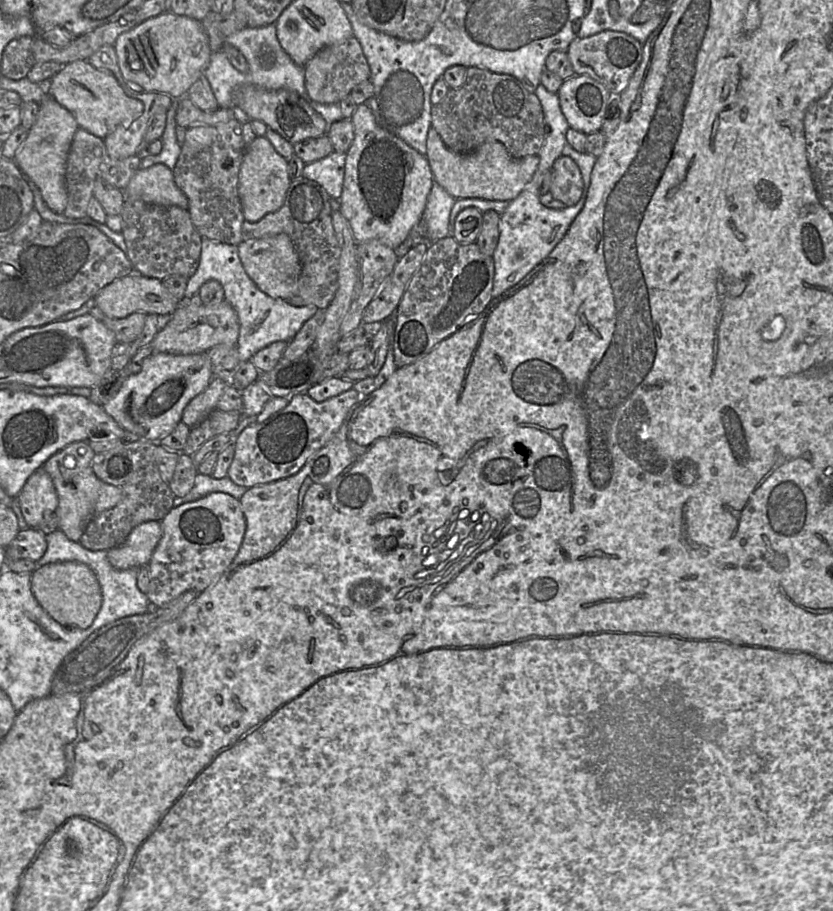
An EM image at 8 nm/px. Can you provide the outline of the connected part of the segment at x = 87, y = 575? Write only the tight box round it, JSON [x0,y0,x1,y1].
[30,561,102,629]

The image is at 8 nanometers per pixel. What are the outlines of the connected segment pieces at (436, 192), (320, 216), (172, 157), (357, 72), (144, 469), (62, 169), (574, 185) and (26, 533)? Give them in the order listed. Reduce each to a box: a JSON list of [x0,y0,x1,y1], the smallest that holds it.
[[411,179,455,243],[242,177,340,309],[140,110,181,170],[305,35,371,104],[79,439,174,550],[14,95,78,214],[550,155,583,206],[5,529,46,562]]

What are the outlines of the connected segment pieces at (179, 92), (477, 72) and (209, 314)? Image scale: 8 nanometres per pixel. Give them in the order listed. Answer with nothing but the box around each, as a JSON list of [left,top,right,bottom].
[[113,11,212,99],[431,67,546,159],[150,300,239,355]]

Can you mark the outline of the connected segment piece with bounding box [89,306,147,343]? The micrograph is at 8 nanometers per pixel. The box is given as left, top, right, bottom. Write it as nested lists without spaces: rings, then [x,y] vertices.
[[[96,306],[91,309],[89,314],[104,323],[114,333],[117,343],[134,341],[141,334],[147,315],[135,312],[124,318],[110,318]]]

